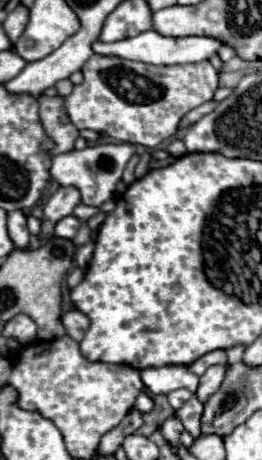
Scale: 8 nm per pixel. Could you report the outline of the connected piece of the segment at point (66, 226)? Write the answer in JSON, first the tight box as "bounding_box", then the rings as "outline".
{"bounding_box":[54,215,80,239],"outline":[[[68,215],[68,217],[64,217],[62,221],[56,223],[54,235],[56,237],[64,237],[64,239],[74,239],[78,227],[80,227],[80,219],[74,217],[74,215]]]}

